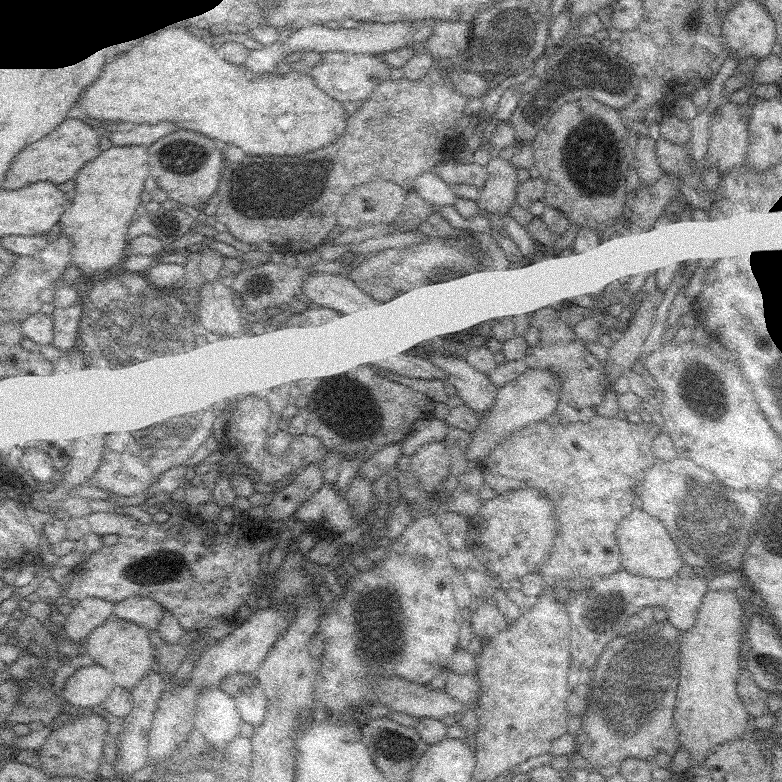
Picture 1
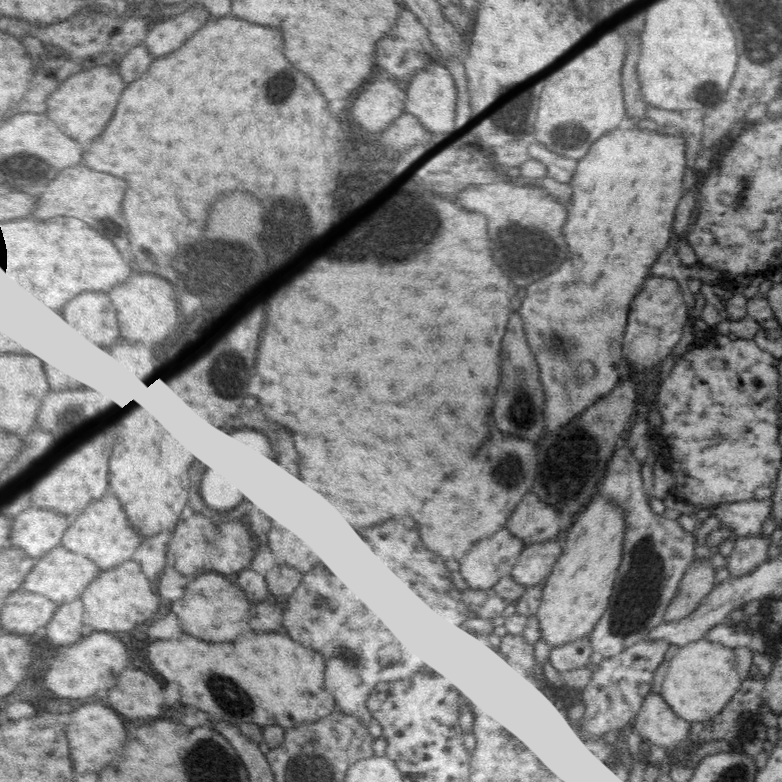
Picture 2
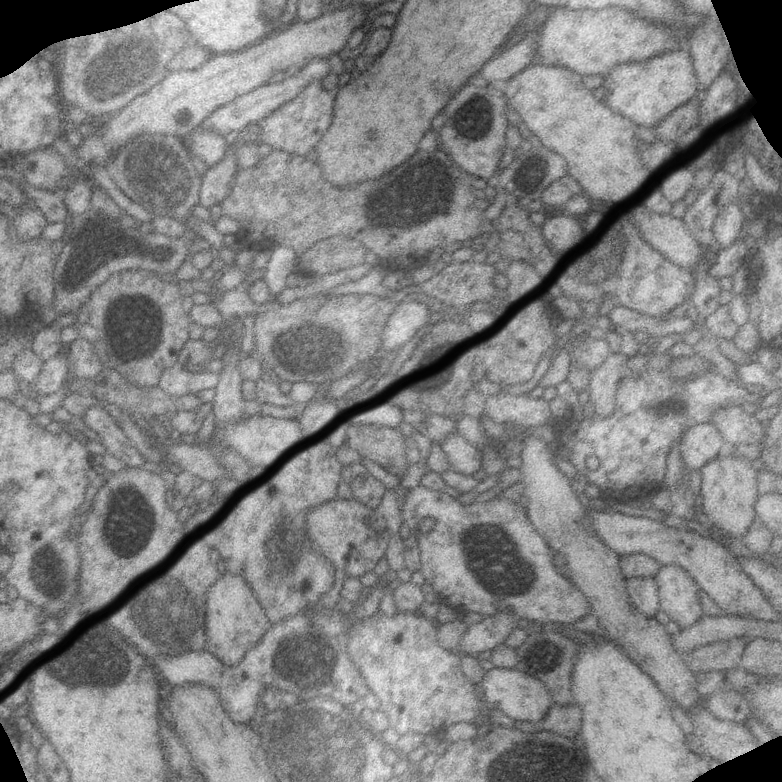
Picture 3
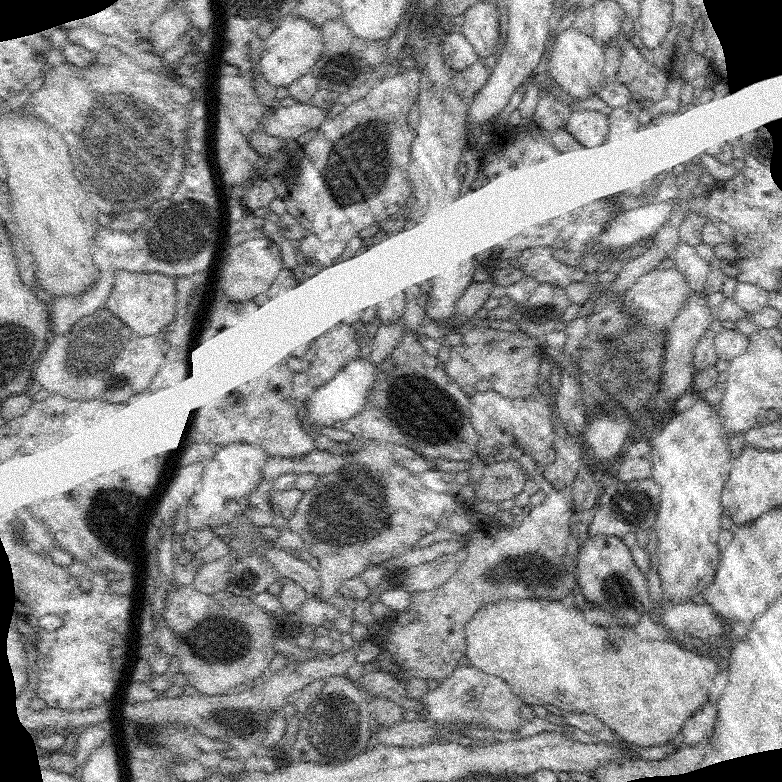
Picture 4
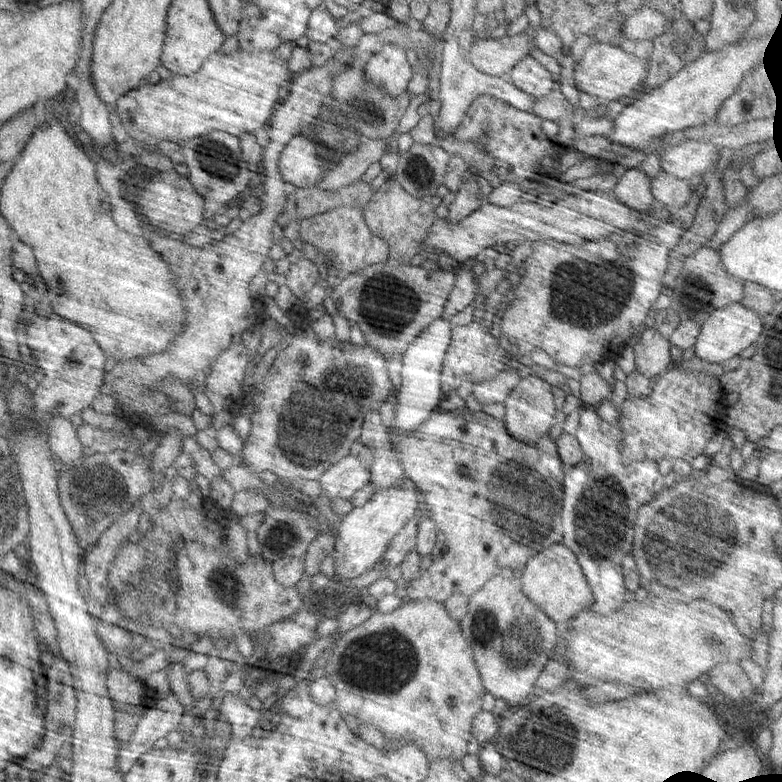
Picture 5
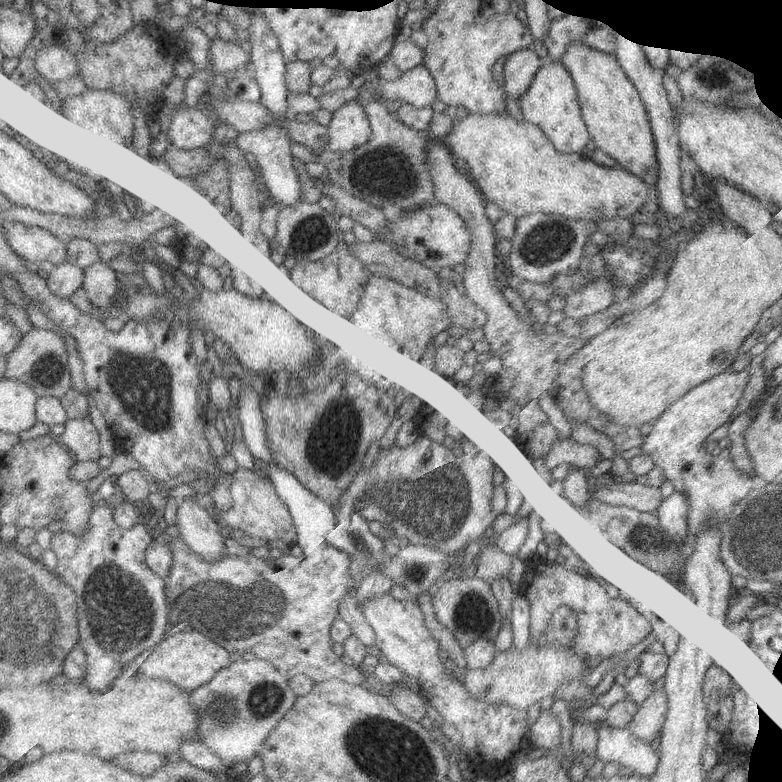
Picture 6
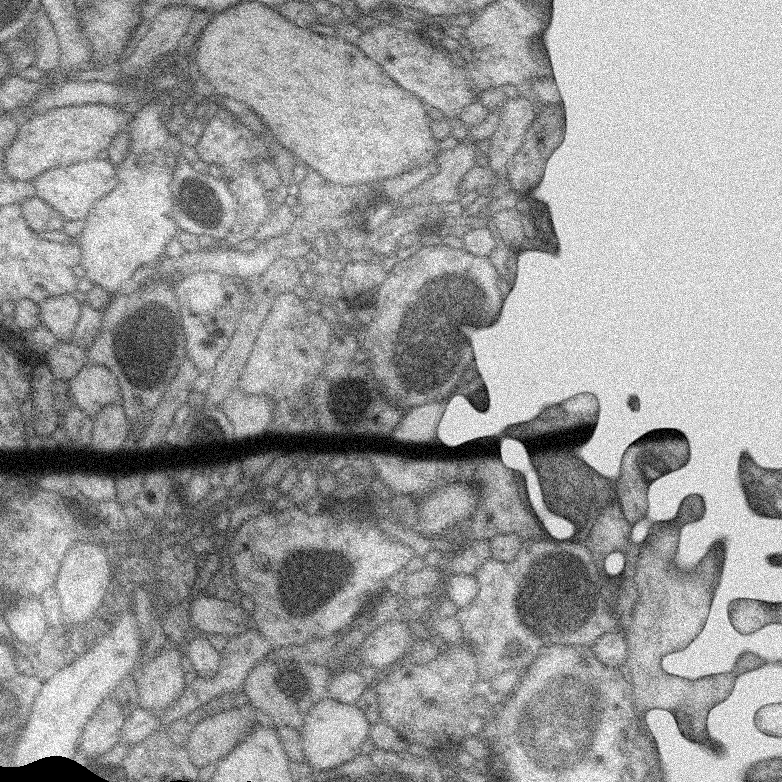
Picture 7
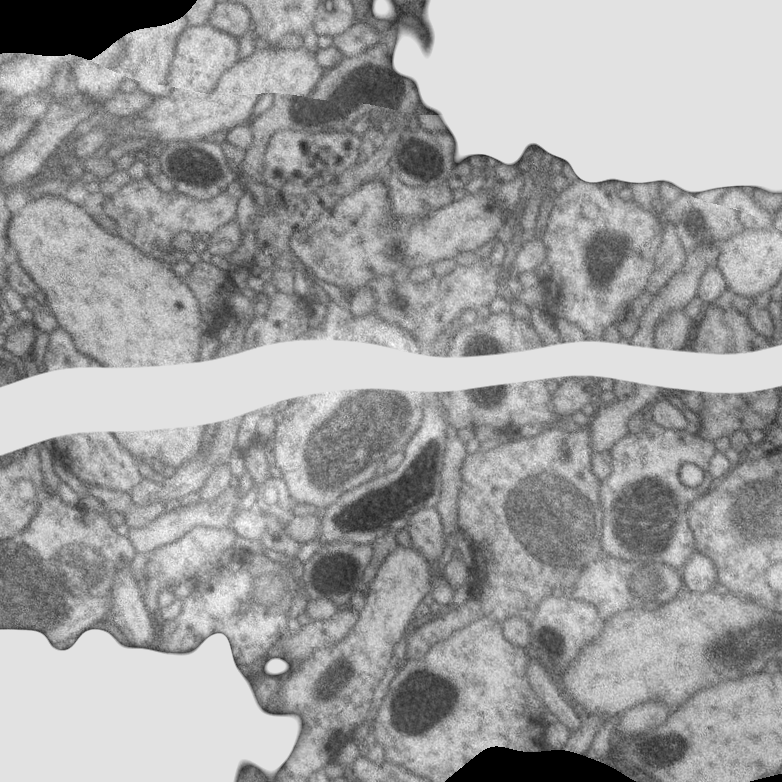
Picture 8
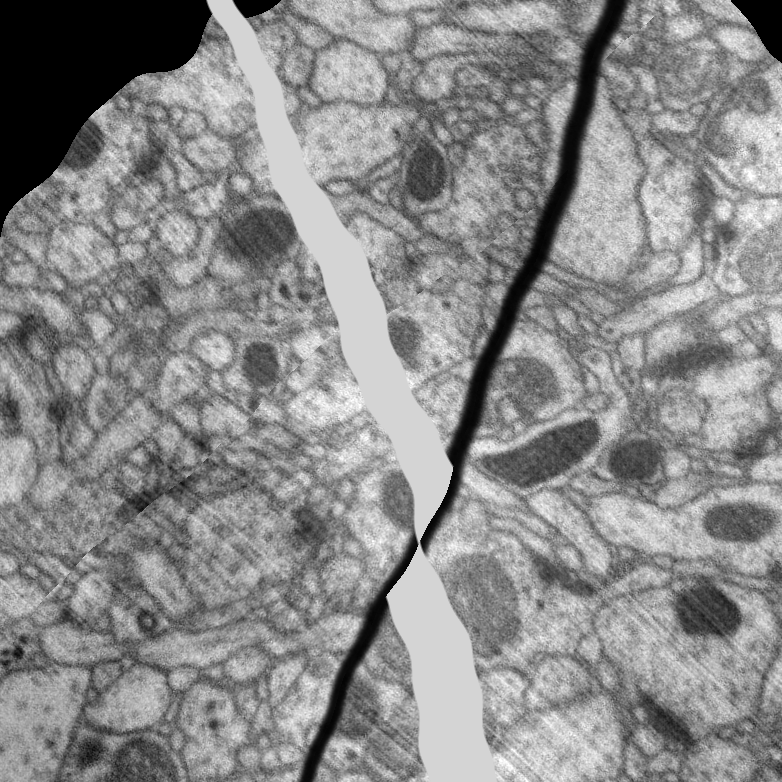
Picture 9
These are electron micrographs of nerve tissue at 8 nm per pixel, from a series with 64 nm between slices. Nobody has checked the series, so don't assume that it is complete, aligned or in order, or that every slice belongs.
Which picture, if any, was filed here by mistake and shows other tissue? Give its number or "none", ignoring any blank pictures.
2

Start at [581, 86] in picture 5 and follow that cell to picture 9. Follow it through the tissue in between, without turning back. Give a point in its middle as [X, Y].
[10, 468]

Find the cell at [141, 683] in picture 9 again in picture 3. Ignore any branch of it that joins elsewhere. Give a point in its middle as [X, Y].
[521, 696]

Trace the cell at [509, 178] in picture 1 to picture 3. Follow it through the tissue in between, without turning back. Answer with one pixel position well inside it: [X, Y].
[315, 339]

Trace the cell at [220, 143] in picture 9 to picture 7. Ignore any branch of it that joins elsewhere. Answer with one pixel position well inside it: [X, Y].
[59, 313]

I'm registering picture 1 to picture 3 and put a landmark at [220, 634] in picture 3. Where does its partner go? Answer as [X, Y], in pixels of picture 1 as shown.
[667, 553]

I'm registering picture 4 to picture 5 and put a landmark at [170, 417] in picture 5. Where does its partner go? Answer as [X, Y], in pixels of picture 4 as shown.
[393, 634]

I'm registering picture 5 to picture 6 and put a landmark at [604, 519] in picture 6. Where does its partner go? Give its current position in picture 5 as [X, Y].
[144, 468]

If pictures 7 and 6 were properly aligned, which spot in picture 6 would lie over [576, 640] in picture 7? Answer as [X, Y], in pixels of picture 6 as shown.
[82, 627]

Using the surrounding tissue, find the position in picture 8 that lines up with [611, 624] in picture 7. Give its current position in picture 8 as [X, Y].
[676, 576]

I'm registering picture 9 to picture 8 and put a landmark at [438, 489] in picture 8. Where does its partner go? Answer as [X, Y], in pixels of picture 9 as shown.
[514, 491]

